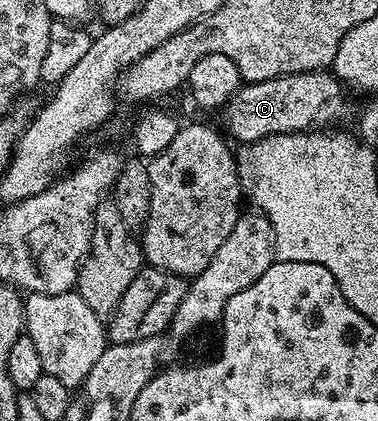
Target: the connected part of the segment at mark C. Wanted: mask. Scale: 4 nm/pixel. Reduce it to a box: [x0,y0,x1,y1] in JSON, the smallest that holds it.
[221,69,348,145]

